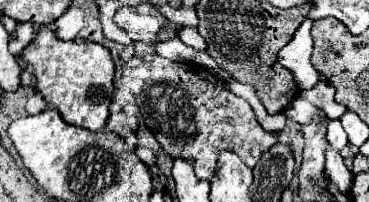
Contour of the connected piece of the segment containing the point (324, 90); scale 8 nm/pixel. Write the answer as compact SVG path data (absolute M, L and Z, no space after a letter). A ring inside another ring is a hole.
M318 82L314 88L300 92L300 96L310 104L322 108L330 118L340 118L346 112L342 104L334 102L334 86L328 86L326 82Z

